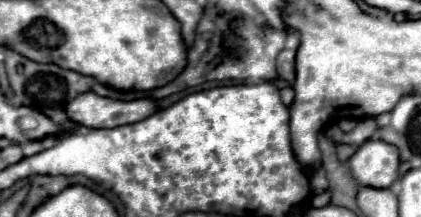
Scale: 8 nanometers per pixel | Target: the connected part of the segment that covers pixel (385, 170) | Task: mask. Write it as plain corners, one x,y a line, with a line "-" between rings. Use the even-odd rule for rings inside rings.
368,139
350,157
352,175
364,187
390,187
398,177
398,167
398,147
382,139

